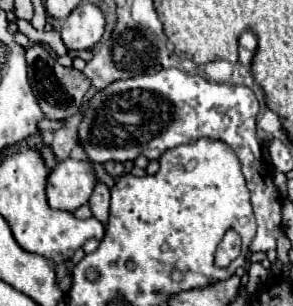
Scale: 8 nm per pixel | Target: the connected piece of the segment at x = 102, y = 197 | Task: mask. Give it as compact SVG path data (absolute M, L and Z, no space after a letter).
M99 181L89 199L89 207L93 211L93 217L99 219L101 223L107 223L107 219L109 219L109 201L111 201L111 191L105 183Z

